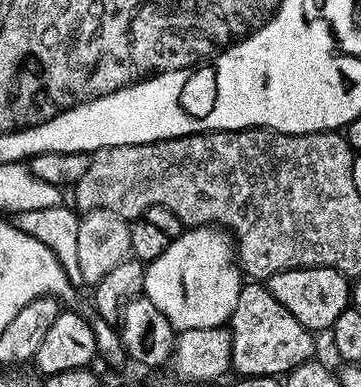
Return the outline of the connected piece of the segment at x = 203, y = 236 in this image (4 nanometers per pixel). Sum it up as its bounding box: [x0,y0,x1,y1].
[143,227,245,332]

